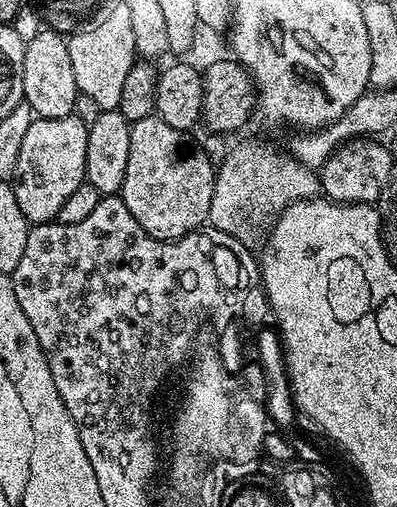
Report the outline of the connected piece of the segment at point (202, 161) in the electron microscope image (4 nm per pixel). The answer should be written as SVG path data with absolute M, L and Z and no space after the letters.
M155 113L130 129L130 161L126 161L126 181L118 194L134 221L155 239L180 239L208 223L217 168L192 137L166 125Z

